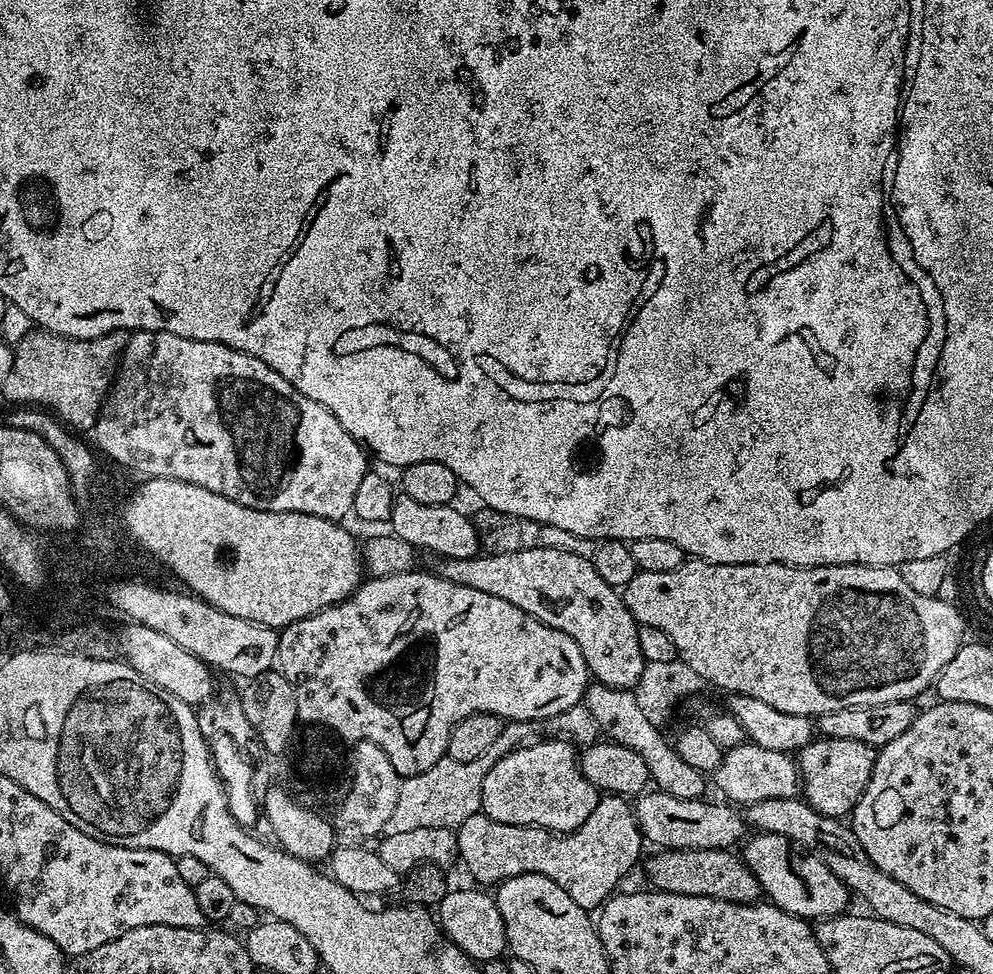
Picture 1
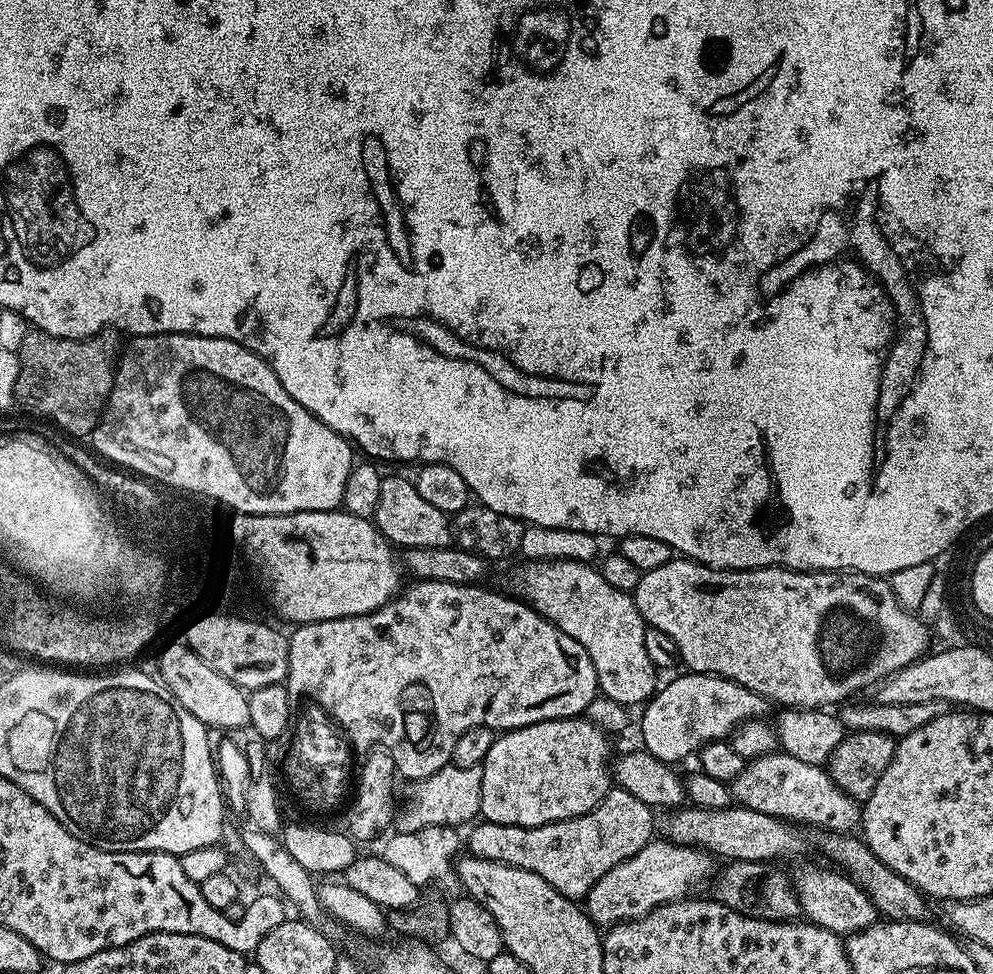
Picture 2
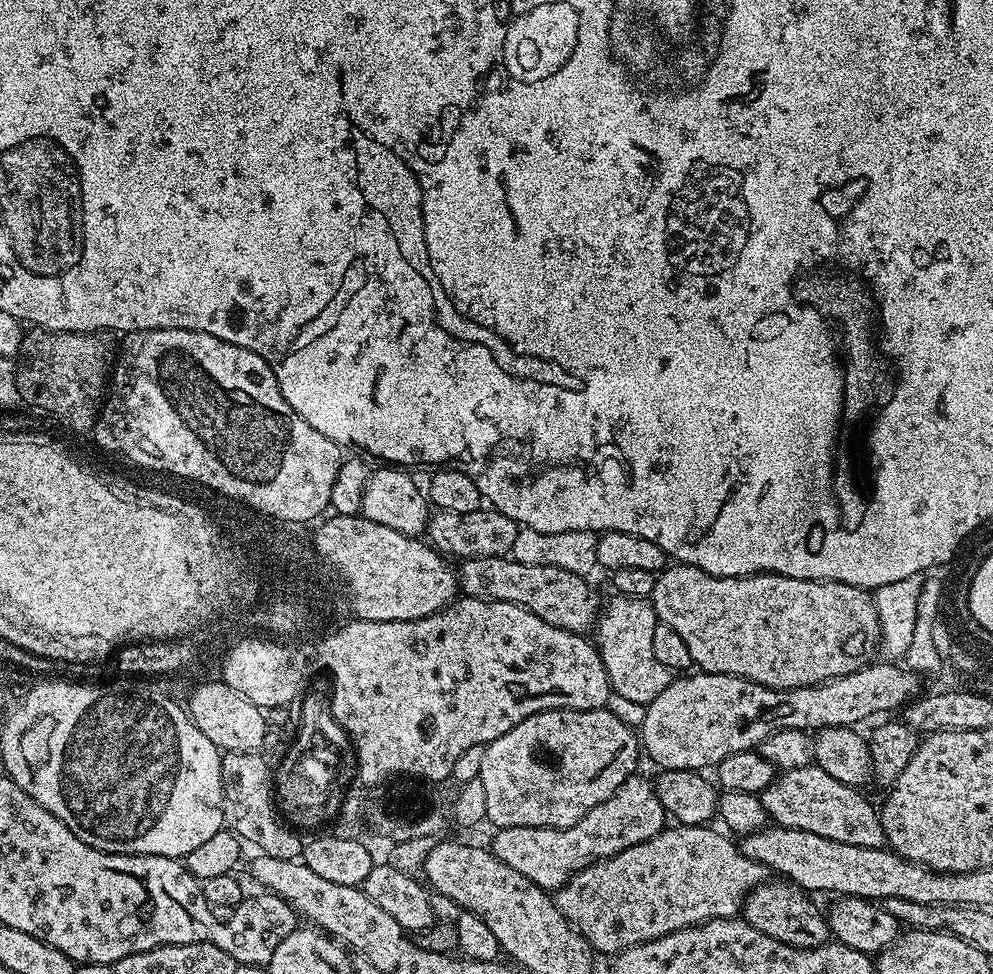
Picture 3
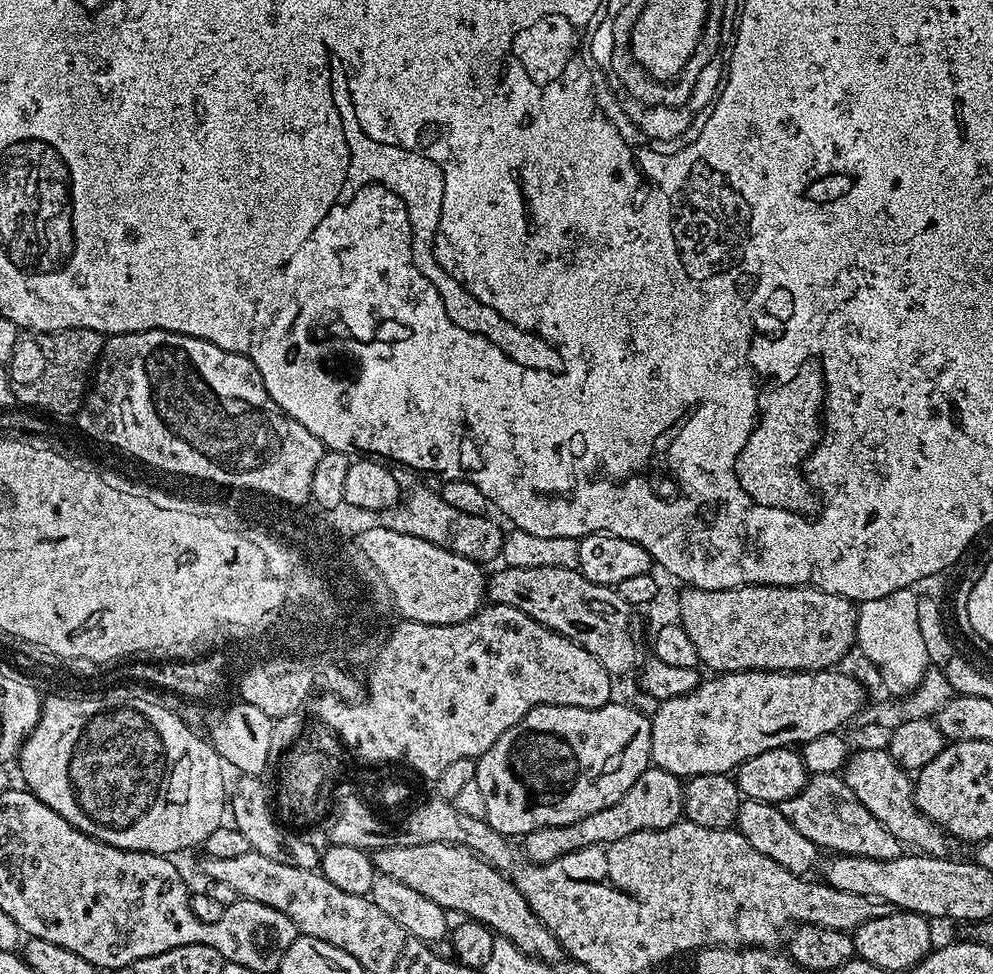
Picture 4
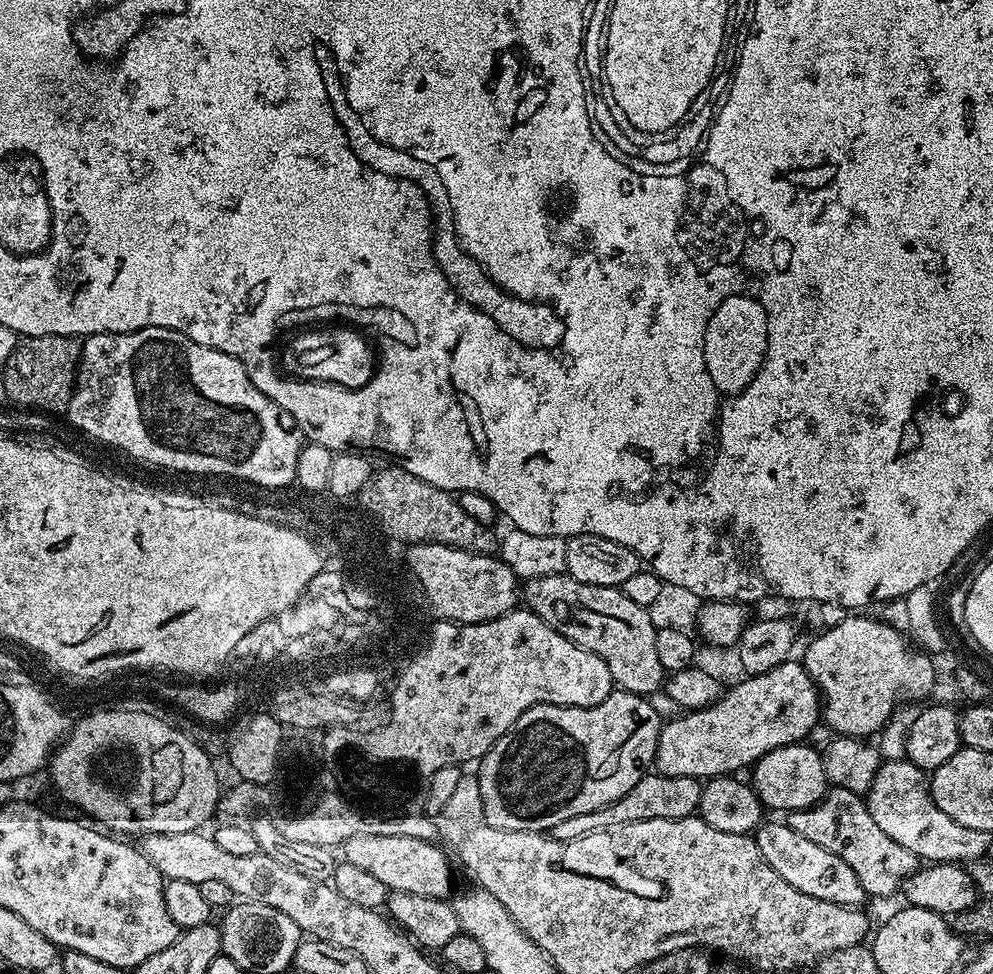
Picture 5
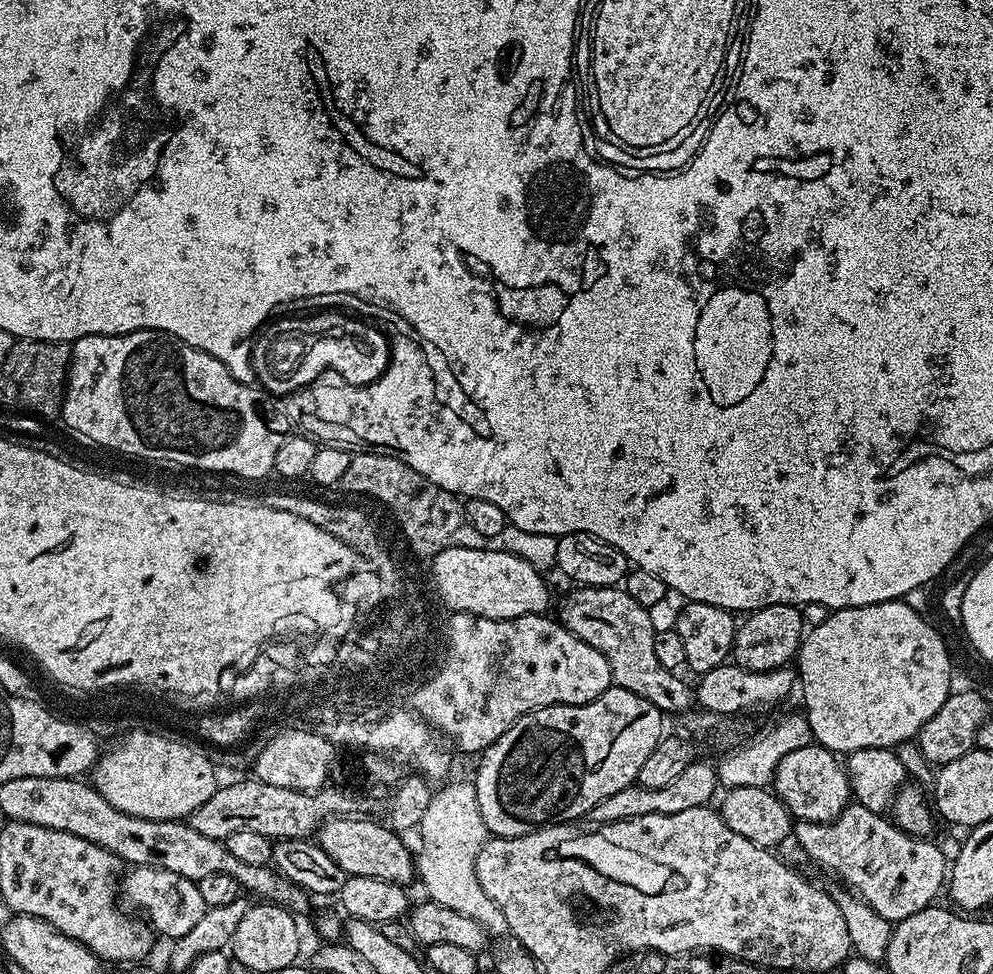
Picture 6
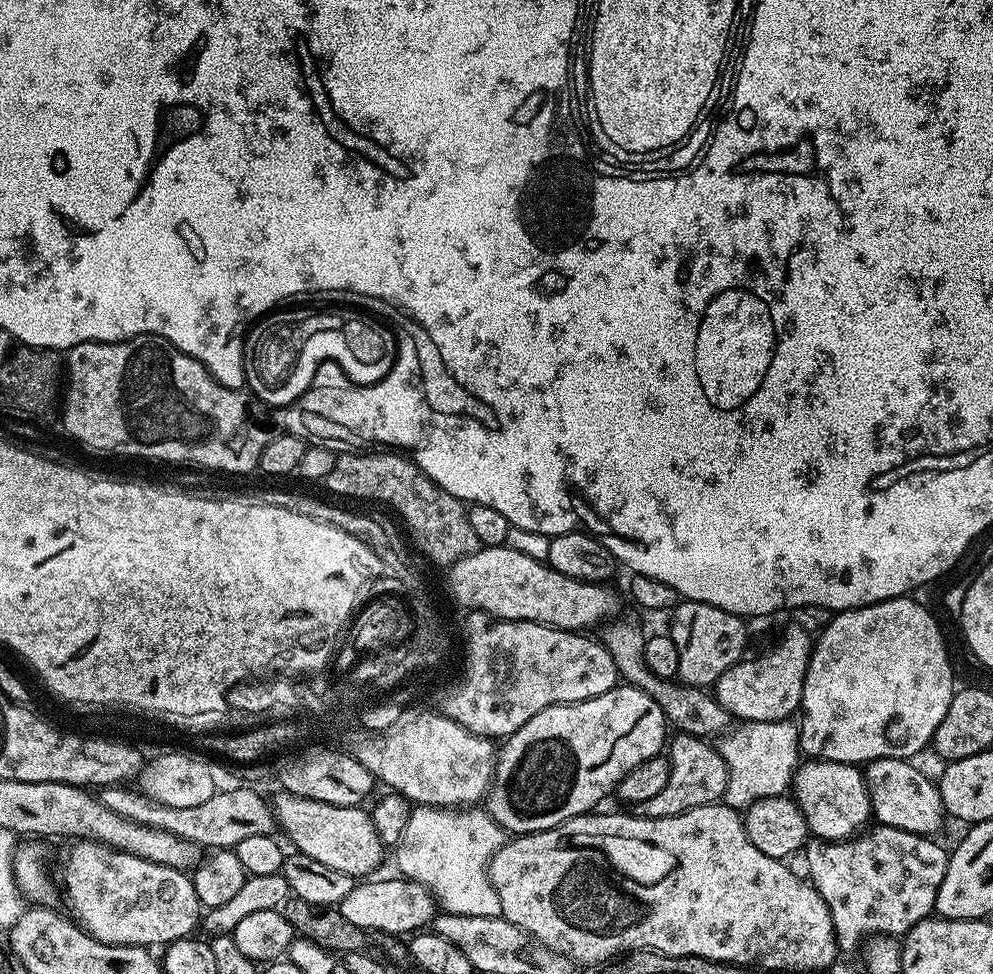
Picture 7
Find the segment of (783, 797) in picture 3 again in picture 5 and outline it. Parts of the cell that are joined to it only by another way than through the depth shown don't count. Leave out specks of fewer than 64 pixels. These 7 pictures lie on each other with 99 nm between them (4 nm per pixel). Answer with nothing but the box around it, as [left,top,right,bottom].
[786,787,918,896]

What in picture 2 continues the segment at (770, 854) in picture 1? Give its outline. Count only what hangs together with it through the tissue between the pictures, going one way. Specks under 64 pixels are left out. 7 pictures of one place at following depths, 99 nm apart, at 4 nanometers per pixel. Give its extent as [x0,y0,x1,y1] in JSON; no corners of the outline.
[791,864,878,938]

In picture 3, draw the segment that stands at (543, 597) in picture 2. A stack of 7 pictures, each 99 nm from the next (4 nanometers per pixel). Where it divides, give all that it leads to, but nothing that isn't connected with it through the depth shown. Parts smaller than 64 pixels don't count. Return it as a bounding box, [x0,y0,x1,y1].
[594,594,674,704]

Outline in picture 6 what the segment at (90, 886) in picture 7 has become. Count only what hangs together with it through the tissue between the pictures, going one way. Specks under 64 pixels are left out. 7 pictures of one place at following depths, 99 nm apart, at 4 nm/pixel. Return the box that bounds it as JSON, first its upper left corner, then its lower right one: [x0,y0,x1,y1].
[122,866,205,938]

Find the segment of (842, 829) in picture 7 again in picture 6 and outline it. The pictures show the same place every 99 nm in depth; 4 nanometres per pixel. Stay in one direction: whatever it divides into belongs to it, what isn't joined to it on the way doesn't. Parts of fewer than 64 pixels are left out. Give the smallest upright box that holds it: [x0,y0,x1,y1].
[771,742,852,824]

